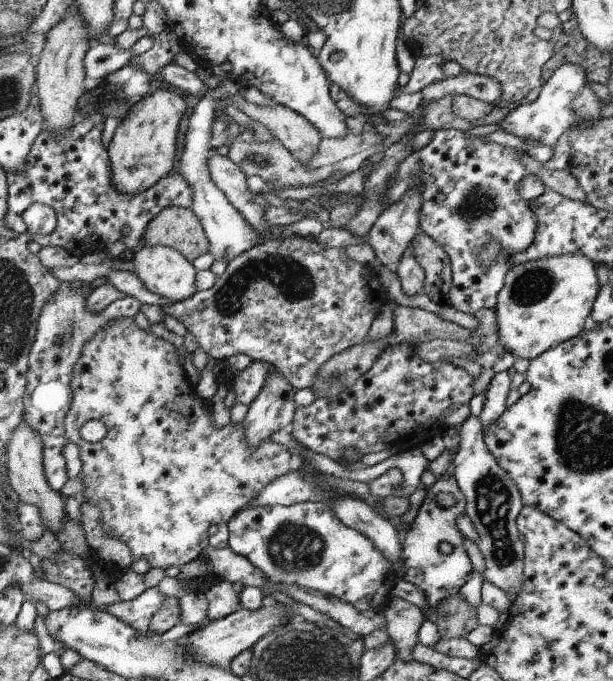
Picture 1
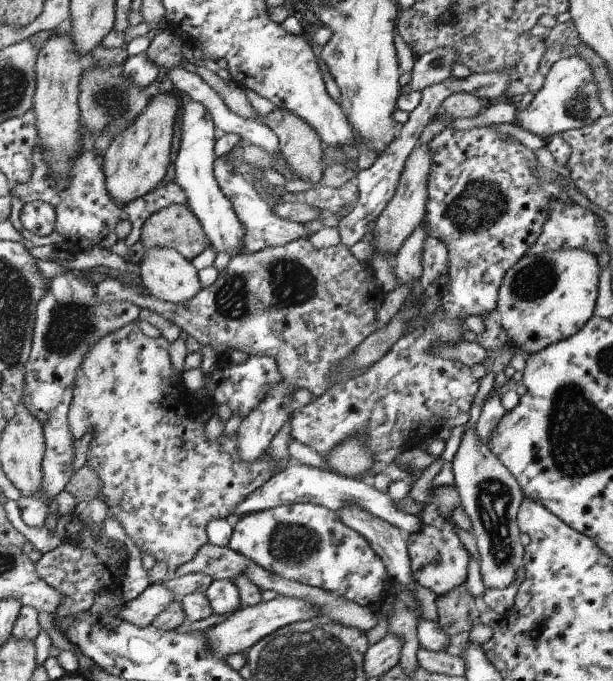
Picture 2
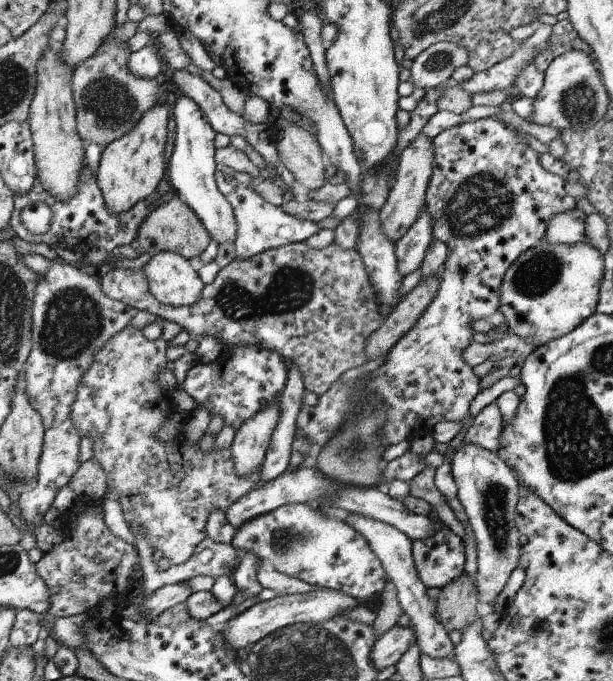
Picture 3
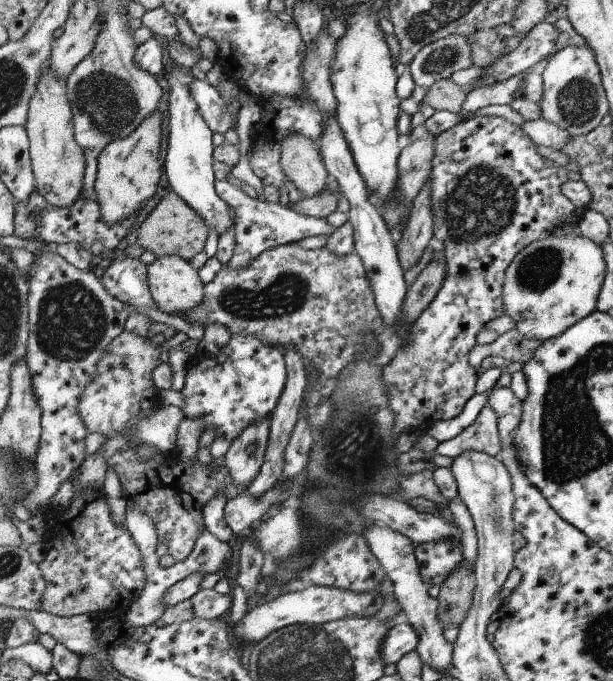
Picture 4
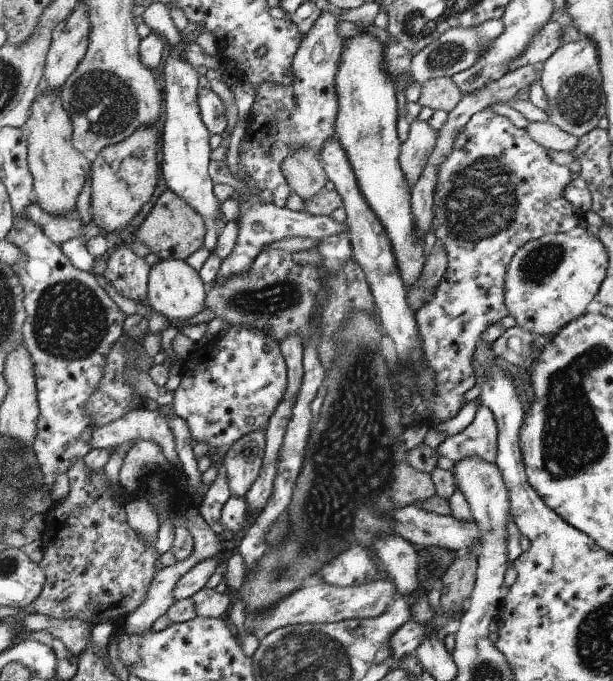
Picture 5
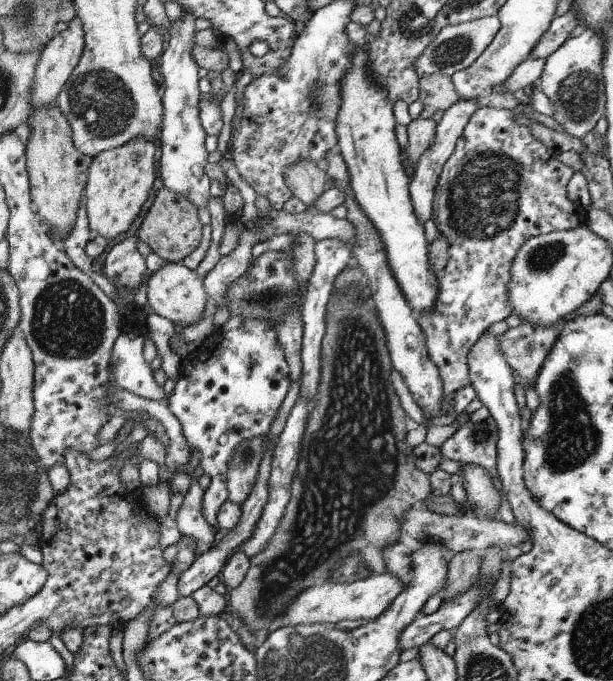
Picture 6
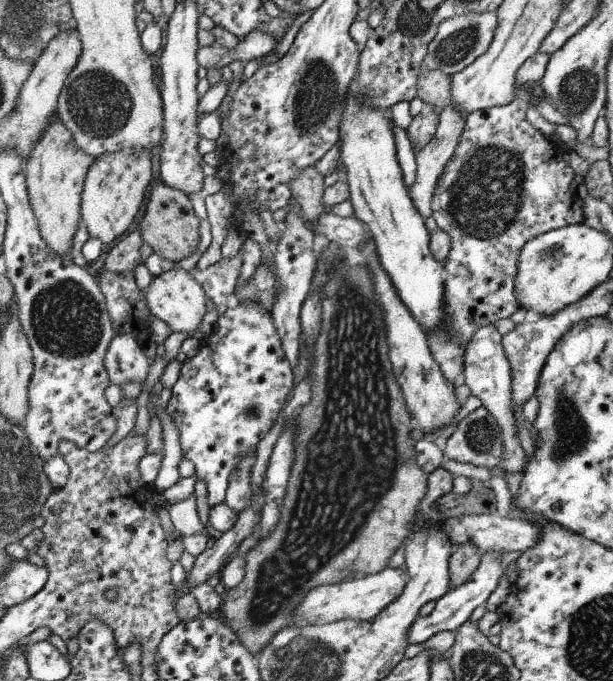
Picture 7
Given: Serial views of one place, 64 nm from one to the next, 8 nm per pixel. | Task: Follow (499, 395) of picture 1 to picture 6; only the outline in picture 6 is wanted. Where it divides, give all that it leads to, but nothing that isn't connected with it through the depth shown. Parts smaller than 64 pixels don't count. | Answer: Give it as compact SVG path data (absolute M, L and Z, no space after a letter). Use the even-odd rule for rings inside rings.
M486 407L470 413L470 418L454 430L452 436L440 446L444 459L460 464L478 464L496 474L498 427Z

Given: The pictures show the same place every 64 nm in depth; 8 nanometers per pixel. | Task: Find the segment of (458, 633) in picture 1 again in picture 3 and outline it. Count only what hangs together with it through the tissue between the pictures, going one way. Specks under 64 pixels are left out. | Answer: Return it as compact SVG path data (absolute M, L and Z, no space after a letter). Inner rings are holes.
M466 573L440 590L436 615L448 633L455 630L462 632L478 620L477 597L477 586L472 584L472 578Z

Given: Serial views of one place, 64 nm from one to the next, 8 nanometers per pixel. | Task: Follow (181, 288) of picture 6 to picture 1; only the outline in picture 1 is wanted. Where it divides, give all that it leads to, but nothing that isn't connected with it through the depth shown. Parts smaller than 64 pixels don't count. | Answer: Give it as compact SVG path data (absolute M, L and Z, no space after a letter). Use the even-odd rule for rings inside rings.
M144 245L139 252L129 254L129 257L134 273L150 292L174 302L183 301L196 293L197 270L181 252L162 245Z

